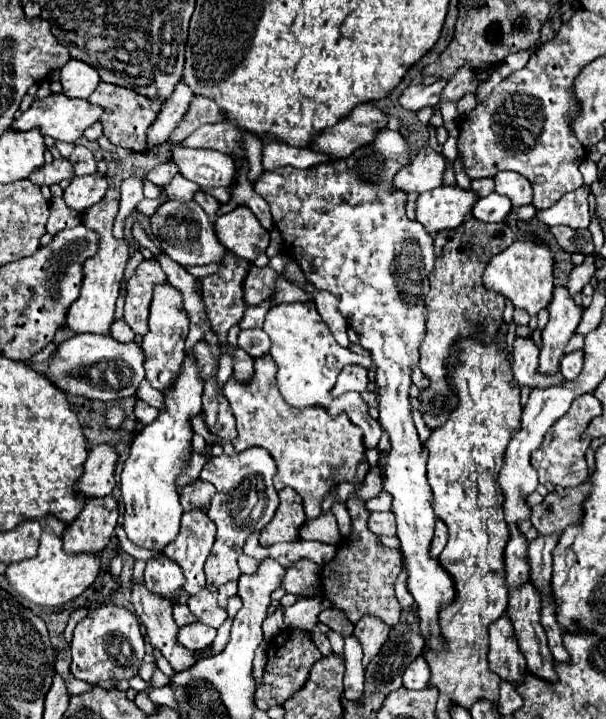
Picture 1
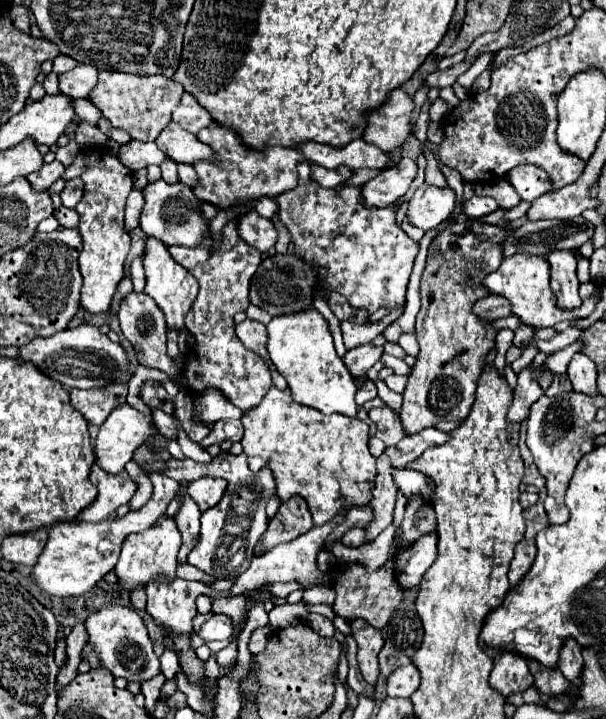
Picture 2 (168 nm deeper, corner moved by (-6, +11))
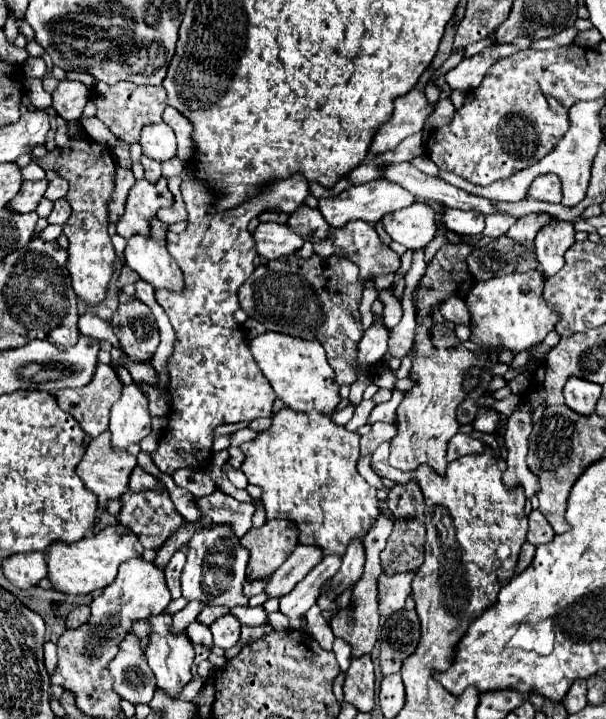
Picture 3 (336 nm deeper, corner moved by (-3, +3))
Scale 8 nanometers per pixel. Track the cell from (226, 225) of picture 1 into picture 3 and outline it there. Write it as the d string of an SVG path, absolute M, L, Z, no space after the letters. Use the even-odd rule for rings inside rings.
M260 223L254 231L254 243L258 255L266 259L278 259L296 253L302 247L304 239L298 233L294 233L288 225Z

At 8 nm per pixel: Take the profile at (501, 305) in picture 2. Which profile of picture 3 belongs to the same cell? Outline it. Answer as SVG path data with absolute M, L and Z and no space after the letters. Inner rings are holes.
M448 297L440 305L440 309L442 309L442 315L448 321L452 321L454 325L468 325L470 323L470 313L466 309L466 303L462 299L458 299L458 297Z

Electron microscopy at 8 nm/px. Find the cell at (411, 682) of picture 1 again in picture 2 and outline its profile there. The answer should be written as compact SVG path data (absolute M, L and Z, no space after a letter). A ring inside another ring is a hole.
M411 663L407 667L397 669L387 679L387 695L389 697L411 697L411 693L419 687L419 669Z

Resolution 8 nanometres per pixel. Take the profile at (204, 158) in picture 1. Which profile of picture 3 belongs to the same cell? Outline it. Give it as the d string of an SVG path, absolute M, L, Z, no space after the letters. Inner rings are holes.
M164 123L156 125L144 125L140 133L140 145L142 153L154 161L168 161L176 155L176 137L172 129Z

